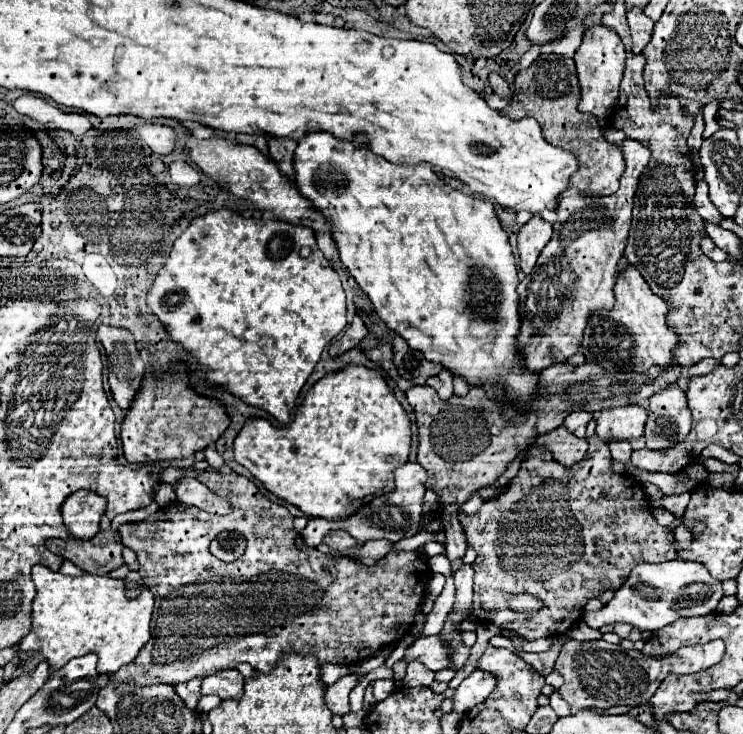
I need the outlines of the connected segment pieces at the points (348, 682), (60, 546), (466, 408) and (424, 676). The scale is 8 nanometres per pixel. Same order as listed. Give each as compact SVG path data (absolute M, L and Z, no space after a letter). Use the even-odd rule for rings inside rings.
M350 673L350 675L340 677L336 683L326 685L324 701L326 701L326 705L328 705L328 709L332 713L346 715L350 711L350 707L348 707L348 693L354 689L356 683L358 683L358 677Z
M114 529L98 531L92 539L46 539L46 547L62 555L64 559L70 559L76 563L82 571L88 573L108 573L120 565L124 565L122 559L122 539L120 533ZM102 565L102 567L98 567Z
M556 363L552 367L546 367L544 371L538 373L538 395L532 395L526 411L518 405L520 401L512 401L506 393L498 397L488 397L484 387L470 387L466 397L452 395L448 401L442 401L438 393L428 387L428 385L414 385L412 389L406 391L408 403L414 407L416 413L416 425L418 425L418 463L428 471L428 483L426 487L432 489L438 495L440 507L456 507L458 511L462 505L476 495L480 489L490 487L514 461L514 457L536 437L544 435L556 427L562 425L564 417L572 411L588 411L588 413L598 413L610 407L622 407L630 405L638 399L648 399L666 385L674 383L680 375L680 365L668 371L658 371L652 367L648 375L636 375L636 373L608 373L596 363L584 363L584 365L570 365L570 363Z
M412 661L408 663L406 669L406 677L404 677L404 685L406 687L418 687L418 685L432 685L434 681L434 671L426 669L422 663Z

